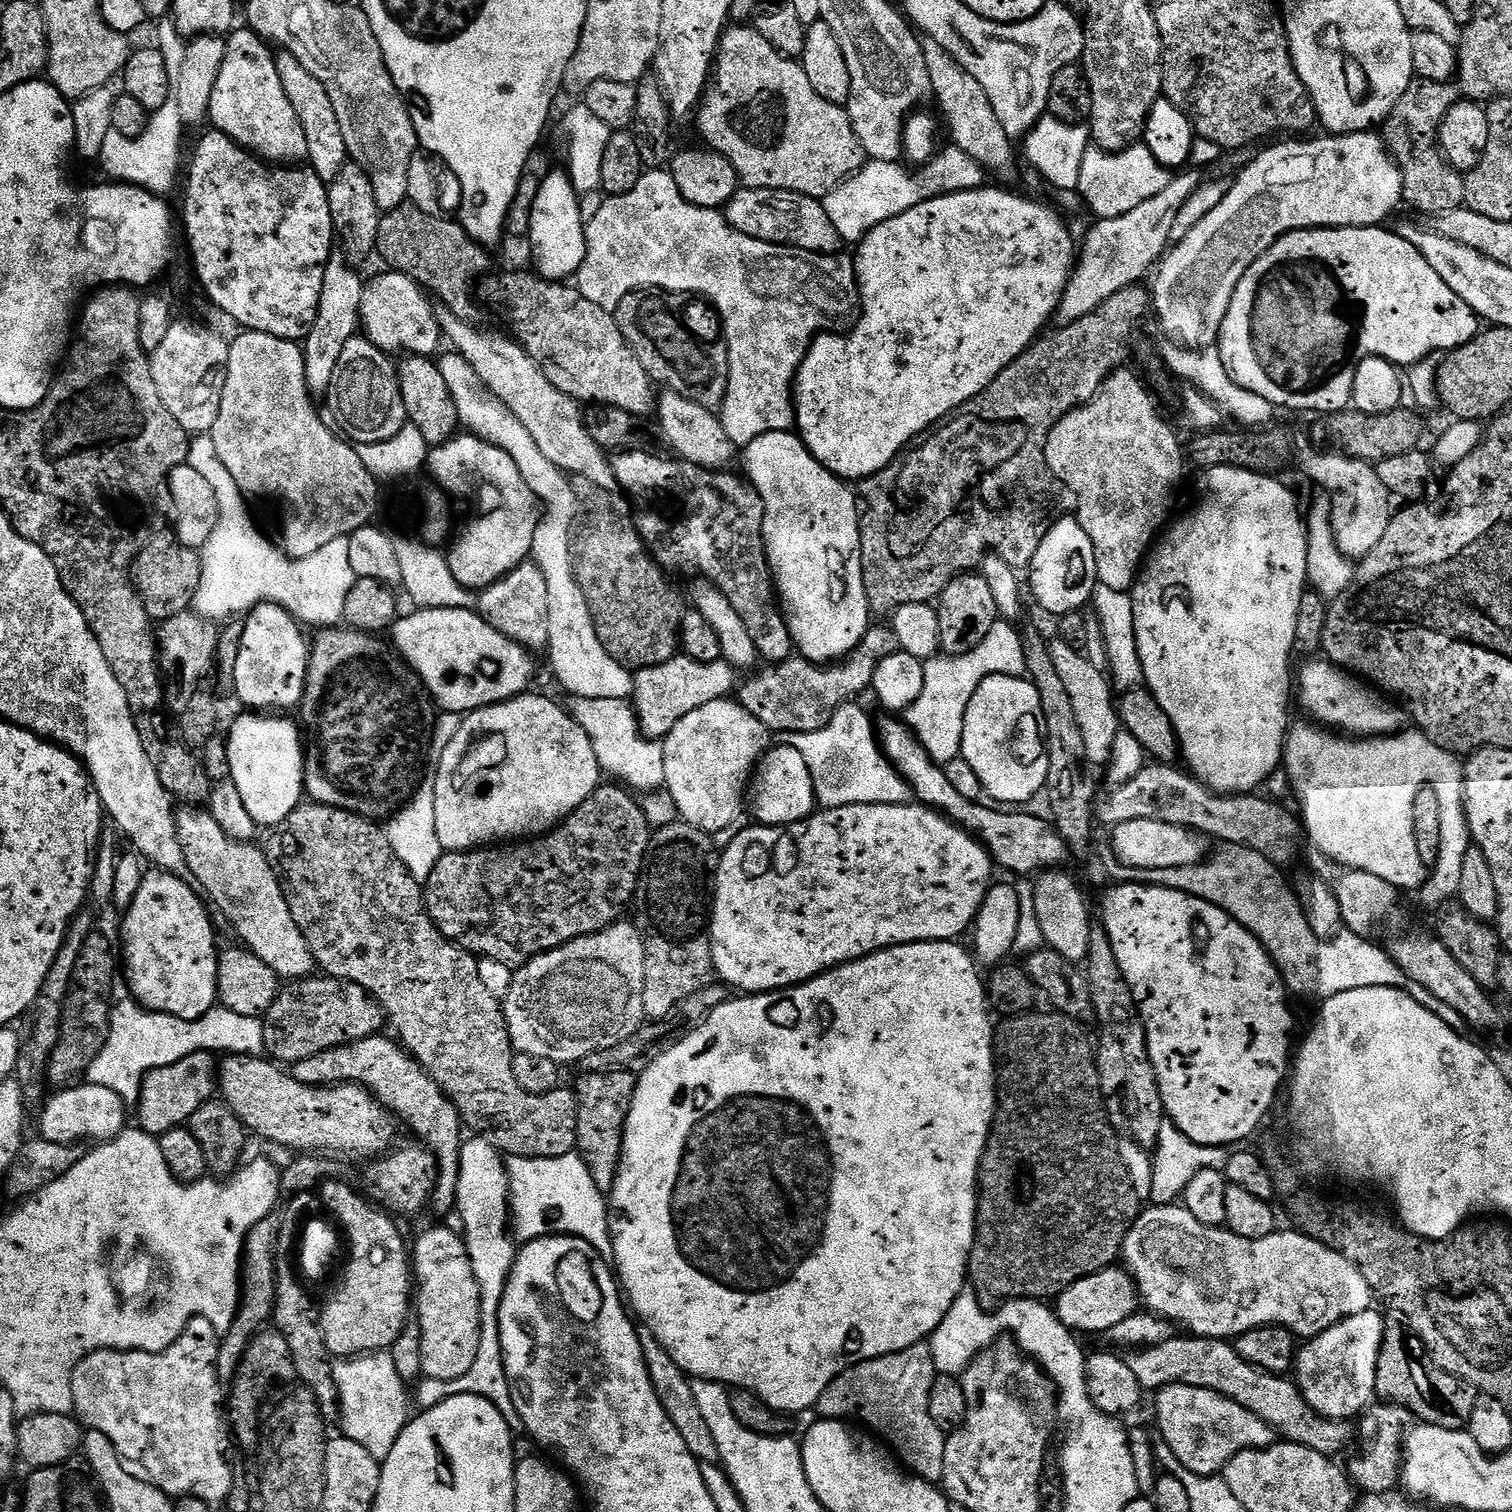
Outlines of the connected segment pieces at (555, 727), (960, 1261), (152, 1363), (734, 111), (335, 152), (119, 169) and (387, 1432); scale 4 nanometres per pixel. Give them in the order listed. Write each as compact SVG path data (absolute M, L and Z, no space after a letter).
M525 694L516 696L513 700L504 700L501 704L491 704L485 708L479 708L477 712L467 713L460 721L458 734L450 738L448 745L444 747L444 753L438 758L440 764L436 768L434 783L434 830L438 830L438 842L444 852L467 852L479 849L481 846L492 846L497 842L516 842L521 838L535 838L552 831L565 820L594 790L602 783L602 769L598 762L598 754L594 754L594 746L590 746L590 738L586 738L586 730L574 722L567 711L557 702L547 700L541 694Z
M923 940L923 942L921 942L921 944L899 944L899 945L898 945L898 946L894 946L894 947L893 947L893 948L884 948L884 949L883 949L883 950L881 950L881 952L875 952L875 953L874 953L874 954L870 954L870 955L869 955L869 956L864 956L864 957L863 957L863 958L862 958L862 959L860 959L860 960L851 960L851 962L850 962L850 963L848 963L848 964L840 964L840 965L838 965L838 967L836 967L836 968L829 968L829 969L828 969L828 971L826 971L826 972L824 972L824 973L823 973L823 974L822 974L822 975L821 975L821 976L816 976L816 977L814 977L814 979L812 979L812 980L805 980L805 981L804 981L804 983L802 983L802 984L797 984L797 985L796 985L796 987L794 987L794 988L779 988L779 990L778 990L778 991L777 991L777 992L757 992L757 993L755 993L755 994L740 994L740 995L737 995L737 997L738 997L738 998L737 998L737 1000L736 1000L736 997L735 997L735 998L729 998L729 999L728 999L728 1001L727 1001L727 1002L725 1002L725 1004L723 1004L723 1005L722 1005L722 1006L718 1006L718 1007L717 1007L717 1008L716 1008L716 1009L715 1009L715 1010L713 1010L713 1011L712 1011L712 1012L711 1012L711 1013L710 1013L710 1015L708 1015L708 1016L707 1016L707 1018L706 1018L706 1019L705 1019L705 1020L704 1020L704 1021L702 1021L702 1022L701 1022L701 1024L699 1024L699 1026L698 1026L698 1027L696 1027L696 1028L695 1028L695 1029L694 1029L694 1031L692 1031L692 1032L691 1032L691 1034L689 1034L689 1036L687 1036L687 1037L686 1037L686 1038L682 1038L682 1039L681 1039L681 1040L680 1040L680 1041L679 1041L679 1042L677 1042L677 1044L676 1044L676 1045L675 1045L675 1046L674 1046L674 1047L673 1047L673 1048L671 1048L671 1049L670 1049L670 1050L666 1050L666 1051L665 1051L665 1052L663 1052L663 1053L662 1053L662 1055L660 1055L660 1056L659 1056L659 1057L658 1057L658 1059L657 1059L657 1060L655 1060L655 1061L654 1061L654 1062L650 1062L650 1066L649 1066L649 1067L648 1067L648 1068L647 1068L647 1070L646 1070L646 1071L644 1071L644 1072L641 1072L641 1073L639 1073L639 1076L638 1076L638 1079L637 1079L637 1082L636 1082L636 1093L635 1093L635 1094L634 1094L634 1098L633 1098L633 1099L632 1099L632 1105L631 1105L631 1106L630 1106L630 1114L629 1114L629 1115L628 1115L628 1121L626 1121L626 1123L624 1123L624 1145L623 1145L623 1146L622 1146L622 1154L621 1154L621 1155L620 1155L620 1165L619 1165L619 1166L618 1166L618 1170L617 1170L617 1171L616 1171L616 1177L615 1177L615 1178L614 1178L614 1182L613 1182L613 1183L612 1183L612 1190L611 1190L611 1193L610 1193L610 1195L609 1195L609 1196L608 1196L608 1197L607 1197L607 1201L608 1201L608 1225L609 1225L609 1226L610 1226L610 1234L611 1234L611 1235L612 1235L612 1260L613 1260L613 1261L614 1261L614 1272L615 1272L615 1275L616 1275L616 1276L617 1276L617 1277L618 1277L618 1283L619 1283L619 1285L620 1285L620 1287L621 1287L621 1289L622 1289L622 1292L623 1292L623 1295L624 1295L624 1296L625 1296L625 1297L626 1297L626 1300L627 1300L627 1303L628 1303L628 1304L629 1304L629 1305L630 1305L630 1308L631 1308L631 1311L632 1311L632 1312L633 1312L633 1313L634 1313L634 1316L635 1316L635 1319L636 1319L636 1320L637 1320L637 1321L639 1321L639 1323L640 1323L640 1324L641 1324L641 1325L643 1325L643 1327L645 1327L645 1328L648 1328L648 1329L649 1329L649 1330L650 1330L650 1334L654 1334L654 1338L655 1338L655 1339L656 1339L656 1340L657 1340L657 1342L658 1342L658 1343L659 1343L659 1344L661 1344L661 1346L662 1346L662 1347L664 1347L664 1349L665 1349L665 1350L666 1350L666 1354L670 1354L670 1358L674 1358L674 1362L675 1362L675 1363L676 1363L676 1365L678 1365L678 1367L680 1367L680 1369L682 1369L682 1371L684 1371L684 1373L685 1373L685 1374L687 1374L687 1375L688 1375L688 1376L689 1376L689 1377L692 1377L692 1378L695 1378L695 1379L698 1379L698 1380L714 1380L714 1381L716 1381L716 1383L717 1383L717 1384L723 1384L723 1385L725 1385L725 1386L735 1386L735 1387L737 1387L737 1388L748 1388L748 1389L749 1389L749 1390L751 1390L751 1391L752 1391L752 1392L755 1392L755 1393L756 1393L756 1395L757 1395L757 1396L761 1396L761 1397L762 1397L762 1398L763 1398L763 1399L764 1399L764 1401L766 1401L766 1402L767 1402L767 1404L769 1404L769 1405L770 1405L770 1406L771 1406L771 1407L772 1407L772 1408L775 1408L775 1409L776 1409L776 1411L777 1411L777 1412L782 1412L782 1413L785 1413L785 1414L797 1414L797 1413L796 1413L796 1412L804 1412L804 1411L806 1411L806 1410L807 1410L807 1408L808 1408L808 1411L809 1411L809 1410L812 1410L812 1409L815 1409L815 1407L816 1407L816 1403L817 1403L817 1402L818 1402L818 1398L822 1398L822 1390L826 1390L826 1386L830 1386L830 1382L831 1382L831 1381L832 1381L832 1379L834 1379L834 1377L836 1377L836 1375L838 1375L838 1374L839 1374L839 1372L844 1372L844 1371L845 1371L845 1370L846 1370L846 1369L848 1369L848 1365L849 1365L849 1364L855 1364L855 1363L856 1363L856 1361L857 1361L857 1360L873 1360L873 1359L874 1359L874 1358L882 1358L882 1357L883 1357L883 1356L885 1356L885 1355L886 1355L886 1354L894 1354L894 1353L895 1353L895 1352L897 1352L897 1351L898 1351L898 1350L906 1350L906 1349L907 1349L907 1348L909 1348L909 1347L910 1347L910 1346L914 1346L914 1345L915 1345L915 1344L923 1344L923 1343L925 1343L925 1341L927 1341L927 1339L928 1339L928 1337L929 1337L929 1336L931 1336L931 1334L932 1334L932 1332L933 1332L933 1331L934 1331L934 1329L935 1329L935 1328L936 1328L936 1327L937 1327L937 1326L938 1326L938 1322L942 1322L942 1318L946 1318L946 1314L950 1314L950 1306L954 1306L954 1298L958 1298L958 1294L959 1294L959 1293L960 1293L960 1292L963 1292L963 1291L965 1291L965 1288L966 1288L966 1281L967 1281L967 1280L968 1280L968 1259L969 1259L969 1258L970 1258L970 1254L971 1254L971 1253L972 1253L972 1247L973 1247L973 1246L974 1246L974 1242L975 1242L975 1241L976 1241L976 1198L977 1198L977 1195L978 1195L978 1181L979 1181L979 1179L980 1179L980 1163L981 1163L981 1162L982 1162L982 1154L983 1154L983 1153L984 1153L984 1151L985 1151L985 1150L986 1150L986 1146L987 1146L987 1145L988 1145L988 1136L989 1136L989 1135L990 1135L990 1134L991 1134L991 1133L992 1133L992 1121L993 1121L993 1120L995 1120L995 1119L996 1119L996 1046L995 1046L995 1043L994 1043L994 1020L993 1020L993 1024L992 1024L992 1020L991 1020L991 1018L990 1018L990 1017L988 1017L988 1012L989 1012L989 1013L990 1013L990 1001L989 1001L989 999L988 999L988 993L987 993L987 991L986 991L986 984L985 984L985 981L984 981L984 980L983 980L983 979L982 979L982 976L981 976L981 980L980 980L980 972L979 972L979 970L978 970L978 969L976 969L976 966L977 966L977 967L978 967L978 964L977 964L977 961L976 961L976 960L975 960L975 959L974 959L974 956L973 956L973 953L972 953L972 952L971 952L971 951L969 951L969 949L968 949L968 952L967 952L967 950L966 950L966 949L964 949L964 948L963 948L963 946L962 946L962 945L960 945L960 942L953 942L953 941L950 941L950 940Z
M196 1316L164 1352L119 1352L116 1348L103 1348L82 1358L72 1375L74 1412L85 1429L106 1434L125 1465L139 1470L143 1479L158 1490L173 1498L193 1496L211 1506L225 1503L234 1469L224 1445L226 1420L222 1415L222 1387L216 1369L221 1337L210 1321Z
M732 27L720 37L710 83L700 101L698 120L700 116L703 143L728 159L745 188L773 188L817 198L830 195L842 180L853 176L866 163L864 147L854 134L847 107L826 102L826 98L810 86L803 63L783 56L756 27Z
M280 50L275 53L276 65L278 66L278 78L282 78L282 90L286 90L286 98L290 98L290 106L294 106L294 114L298 114L298 122L302 122L302 131L306 133L306 150L308 151L307 163L311 171L318 174L318 178L325 182L331 182L342 174L345 164L349 163L350 157L346 150L346 138L342 138L342 126L338 126L338 114L334 114L334 102L330 102L330 94L326 94L326 86L294 58L294 54Z
M170 99L166 106L151 113L146 130L138 138L131 140L126 134L111 132L106 134L106 143L102 145L102 154L98 161L109 172L113 181L121 184L133 184L135 188L144 188L155 196L164 198L176 184L176 175L181 175L180 143L184 140L186 125L182 122L182 114L178 114L178 102Z
M391 1351L337 1359L332 1365L332 1377L340 1395L343 1435L358 1442L358 1446L364 1447L376 1460L384 1461L410 1419L410 1392L404 1389L406 1382L398 1378L398 1370L394 1370Z

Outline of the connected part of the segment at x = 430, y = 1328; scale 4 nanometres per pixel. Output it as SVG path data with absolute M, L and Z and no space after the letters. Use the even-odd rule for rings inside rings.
M432 1228L424 1232L416 1240L416 1252L414 1248L414 1316L420 1325L420 1337L422 1338L422 1373L435 1380L453 1380L462 1378L466 1370L470 1370L474 1358L478 1355L478 1342L480 1341L480 1323L482 1322L482 1298L478 1290L478 1278L474 1278L474 1266L470 1266L470 1254L468 1247L464 1245L463 1235L459 1231L451 1232L448 1228Z

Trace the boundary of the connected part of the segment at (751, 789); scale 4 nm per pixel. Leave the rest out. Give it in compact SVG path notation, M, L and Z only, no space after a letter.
M777 743L769 747L760 758L755 772L746 789L746 804L752 808L752 816L760 826L787 826L806 820L817 811L818 805L814 794L814 778L810 778L810 766L806 766L806 758L798 754L788 744Z

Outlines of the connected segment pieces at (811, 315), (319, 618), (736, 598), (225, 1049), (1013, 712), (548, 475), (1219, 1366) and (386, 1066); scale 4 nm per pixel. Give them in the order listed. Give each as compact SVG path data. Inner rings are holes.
M648 170L640 177L638 186L621 196L608 196L602 210L595 215L594 220L586 225L586 258L582 262L580 271L574 277L575 287L594 306L602 306L602 310L615 313L616 308L626 298L626 294L641 290L659 290L662 292L691 292L707 301L716 309L724 329L724 338L728 341L728 393L724 399L718 415L730 442L737 446L743 446L754 442L754 438L762 438L762 434L774 434L775 432L790 432L796 428L796 406L794 403L794 381L796 371L802 366L806 354L810 350L813 340L821 334L847 334L855 328L860 320L860 283L856 281L856 265L851 255L837 254L835 256L823 256L810 250L798 250L787 248L781 244L762 242L758 238L750 238L738 230L734 230L728 224L723 211L714 208L699 208L686 198L682 198L682 190L678 190L671 171Z
M196 434L191 437L191 441L187 467L193 468L197 478L202 483L208 484L207 491L218 498L220 507L214 534L210 534L203 548L199 549L202 578L198 582L196 591L195 611L210 621L221 622L220 620L228 620L231 616L238 615L239 612L247 614L259 604L278 604L291 612L301 625L313 624L313 629L316 630L339 625L344 619L346 594L350 594L350 586L354 586L357 579L354 574L354 566L350 566L348 537L338 538L334 542L330 542L330 546L322 546L322 550L318 550L318 554L310 554L310 558L291 560L286 553L280 551L271 539L268 541L264 537L263 530L256 525L256 520L252 517L251 510L248 509L247 502L249 503L249 501L246 499L246 493L234 480L230 470L226 470L226 466L222 466L222 458L218 458L218 450L214 446L211 435Z
M651 450L621 451L611 457L612 472L617 483L630 497L634 509L636 528L644 539L652 557L669 573L700 572L703 579L711 582L730 598L730 606L738 610L750 638L754 638L759 659L769 665L780 663L793 655L794 645L784 621L778 593L768 567L768 554L764 551L764 503L755 488L743 475L735 476L732 470L713 470L690 464L686 460L655 456Z
M127 999L115 1001L106 1046L102 1046L98 1058L94 1058L86 1077L89 1084L114 1090L114 1094L118 1094L118 1098L122 1098L125 1105L135 1106L146 1074L150 1074L150 1070L155 1068L170 1066L174 1056L186 1058L186 1054L195 1052L234 1056L265 1055L264 1022L259 1016L243 1016L234 1014L234 1010L213 1006L205 1016L196 1020L177 1020L174 1024L170 1014L152 1012L135 999ZM172 1027L176 1027L176 1050L173 1052Z
M987 676L974 690L974 698L970 698L970 706L966 706L966 722L962 726L962 746L960 755L966 762L970 762L970 767L974 769L974 774L978 774L978 782L982 782L984 791L989 801L995 802L1000 806L1024 806L1027 800L1032 800L1036 795L1045 791L1048 783L1048 771L1050 762L1048 761L1048 735L1044 729L1044 715L1042 714L1042 702L1038 698L1038 690L1032 685L1031 679L1018 676Z
M455 354L443 356L439 357L438 363L442 378L446 378L446 386L450 386L454 406L458 406L460 428L477 436L482 442L490 442L490 446L498 446L498 450L506 450L506 454L514 458L514 466L518 466L522 478L526 478L526 486L530 486L542 509L540 521L534 530L531 559L542 570L546 578L546 590L550 590L550 638L546 655L552 659L554 677L562 682L568 696L628 700L632 694L633 673L623 668L608 653L606 646L602 646L590 606L586 602L586 594L582 594L582 586L578 586L572 569L570 538L572 525L578 515L578 492L574 484L572 488L573 481L569 473L554 466L554 462L542 454L530 430L526 430L526 426L522 426L522 422L518 422L508 407L494 398L494 394L490 394L466 358Z
M1177 1334L1172 1340L1154 1348L1133 1351L1127 1361L1141 1389L1159 1390L1171 1384L1185 1384L1198 1386L1202 1390L1214 1390L1258 1414L1258 1418L1275 1428L1285 1441L1318 1450L1318 1454L1323 1456L1339 1457L1339 1452L1346 1451L1351 1440L1353 1443L1354 1428L1349 1421L1327 1420L1325 1416L1318 1415L1287 1375L1275 1376L1272 1372L1255 1368L1246 1362L1246 1358L1242 1358L1242 1354L1238 1354L1229 1341Z
M381 1034L362 1038L353 1044L343 1044L337 1048L326 1050L322 1054L314 1054L314 1058L306 1058L302 1062L291 1065L290 1074L298 1082L315 1088L333 1084L358 1084L362 1088L367 1088L403 1127L405 1124L416 1135L413 1137L419 1143L434 1153L436 1156L436 1189L432 1195L432 1204L435 1207L451 1209L456 1203L456 1191L460 1177L460 1145L462 1143L460 1115L451 1098L440 1089L438 1082L391 1035L389 1036Z

